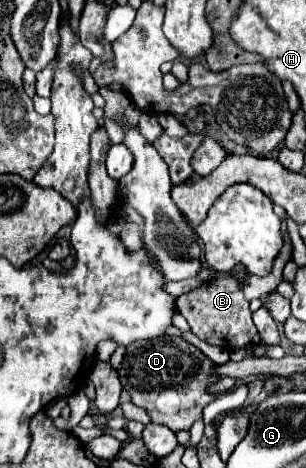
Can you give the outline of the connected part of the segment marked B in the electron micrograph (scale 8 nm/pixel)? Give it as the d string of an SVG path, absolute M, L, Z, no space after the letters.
M211 278L199 288L191 290L177 298L179 312L187 318L191 332L211 346L221 346L225 350L257 346L261 342L259 332L251 320L249 302L243 296L243 290L235 278Z

